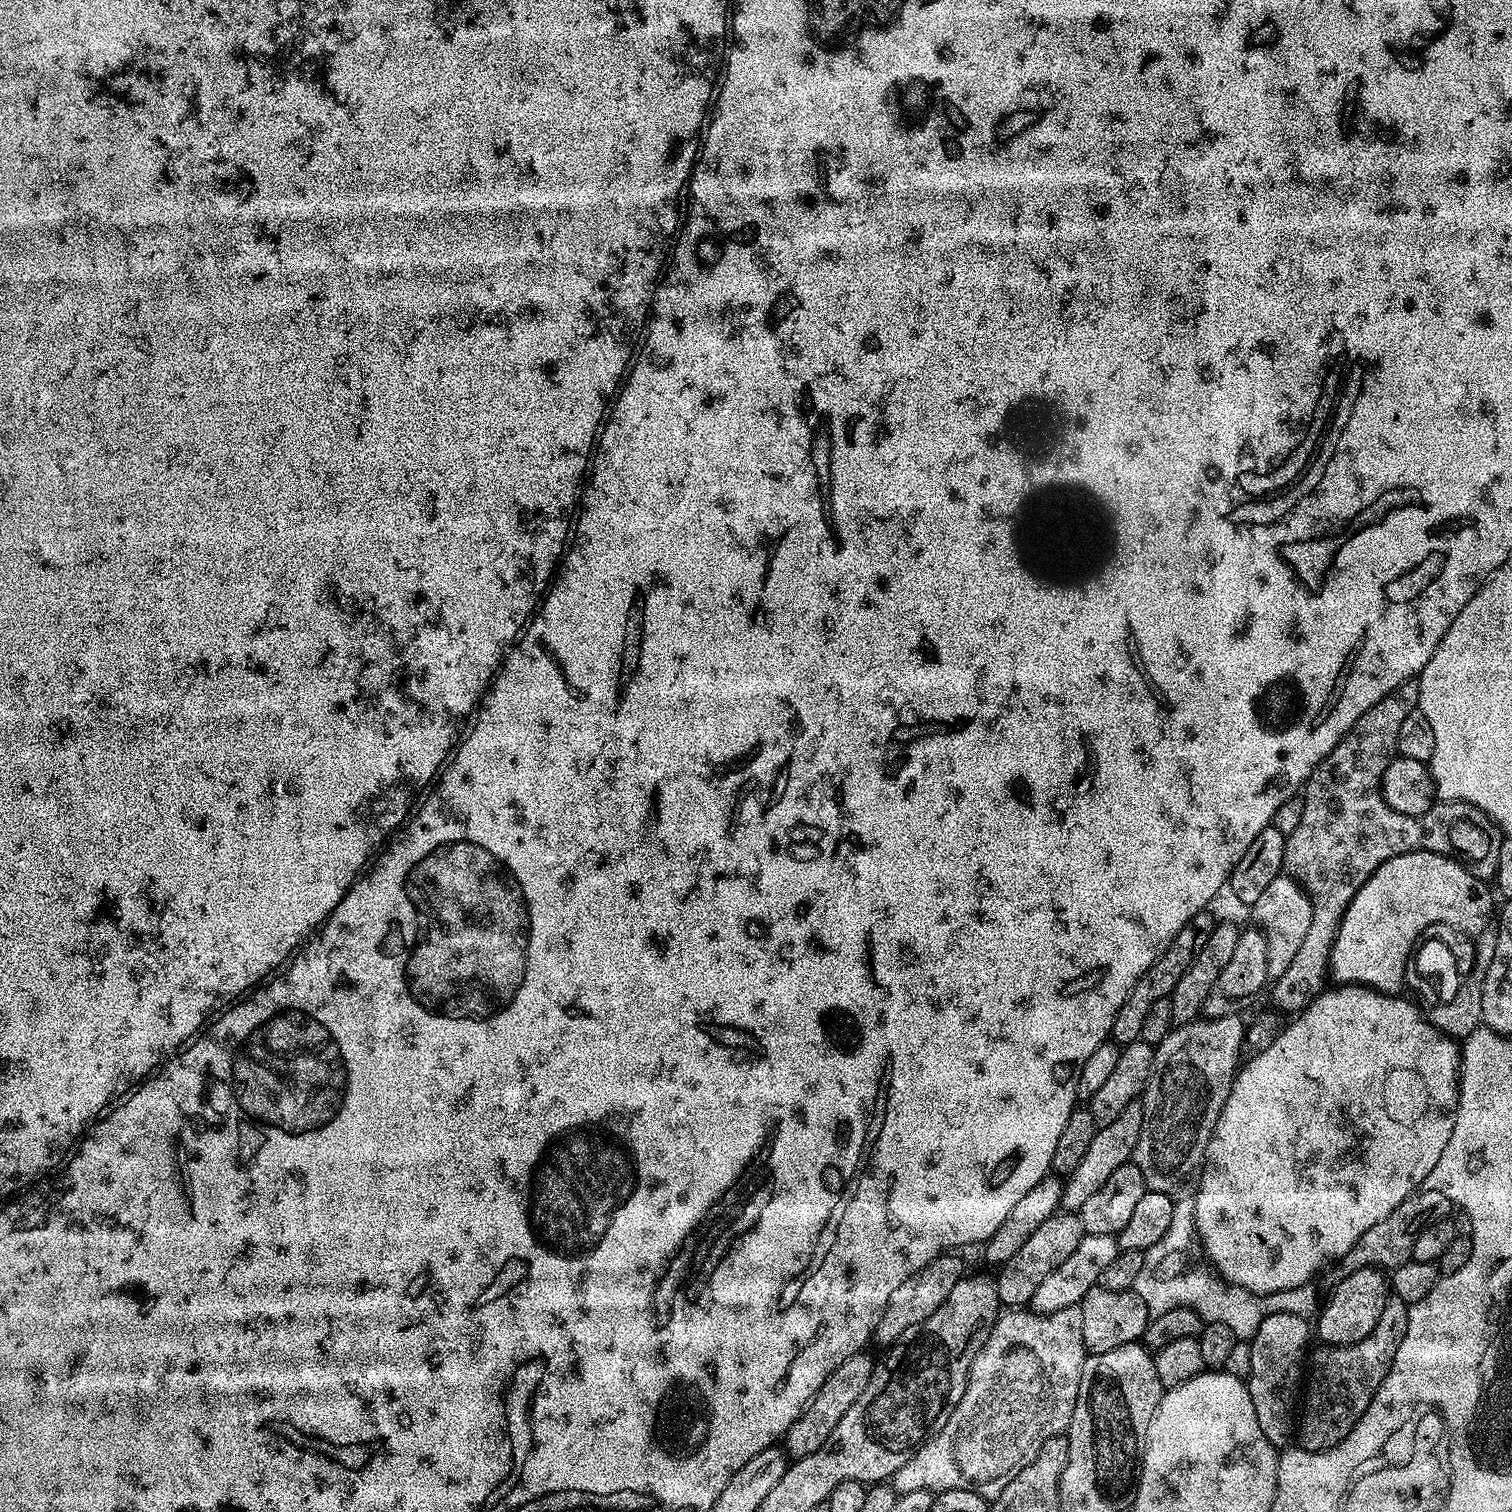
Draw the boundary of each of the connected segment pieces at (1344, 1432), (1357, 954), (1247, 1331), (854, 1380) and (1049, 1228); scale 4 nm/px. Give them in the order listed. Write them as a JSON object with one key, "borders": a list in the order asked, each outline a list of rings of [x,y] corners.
{"borders":[[[[1389,1295],[1378,1326],[1362,1342],[1324,1344],[1313,1351],[1306,1372],[1306,1391],[1302,1396],[1302,1415],[1298,1420],[1298,1444],[1308,1452],[1324,1452],[1338,1446],[1354,1430],[1358,1418],[1366,1414],[1378,1386],[1386,1378],[1394,1354],[1406,1334],[1410,1306],[1402,1298]]],[[[1407,852],[1390,858],[1390,862],[1382,862],[1382,866],[1378,866],[1378,870],[1374,870],[1374,874],[1370,874],[1368,881],[1360,887],[1358,894],[1354,894],[1346,914],[1340,919],[1340,928],[1336,931],[1332,947],[1331,975],[1336,975],[1340,984],[1356,983],[1378,992],[1403,993],[1407,958],[1412,955],[1416,941],[1427,927],[1436,923],[1448,924],[1469,938],[1479,936],[1489,927],[1493,889],[1488,887],[1459,860],[1451,860],[1449,856],[1437,852]]],[[[1180,1198],[1174,1203],[1174,1219],[1170,1221],[1170,1230],[1166,1230],[1166,1234],[1162,1234],[1159,1242],[1154,1242],[1154,1246],[1150,1246],[1143,1252],[1142,1270],[1138,1273],[1134,1291],[1138,1294],[1138,1298],[1142,1298],[1142,1302],[1146,1302],[1149,1317],[1167,1314],[1169,1310],[1175,1308],[1192,1308],[1203,1318],[1205,1324],[1223,1322],[1225,1326],[1230,1326],[1230,1330],[1234,1330],[1237,1341],[1248,1342],[1251,1341],[1252,1335],[1258,1330],[1258,1326],[1262,1326],[1262,1322],[1266,1318],[1270,1318],[1270,1314],[1298,1314],[1304,1316],[1306,1312],[1304,1308],[1314,1307],[1313,1309],[1315,1309],[1317,1307],[1314,1297],[1304,1296],[1306,1294],[1304,1288],[1255,1296],[1252,1292],[1246,1291],[1245,1288],[1233,1288],[1231,1285],[1224,1283],[1211,1271],[1208,1271],[1208,1273],[1203,1272],[1200,1268],[1187,1268],[1188,1251],[1191,1250],[1192,1244],[1194,1248],[1194,1204],[1191,1199]]],[[[857,1354],[846,1358],[846,1362],[842,1362],[842,1366],[838,1366],[838,1370],[834,1370],[830,1378],[822,1382],[818,1394],[814,1394],[812,1401],[805,1406],[804,1413],[792,1423],[786,1437],[786,1452],[792,1460],[801,1460],[806,1458],[806,1454],[814,1454],[814,1450],[818,1450],[826,1442],[826,1438],[834,1434],[834,1426],[842,1422],[842,1414],[846,1414],[846,1410],[850,1410],[850,1406],[858,1402],[858,1394],[866,1390],[874,1367],[873,1360],[867,1356]]],[[[1061,1211],[1055,1216],[1046,1218],[1046,1222],[1042,1222],[1042,1226],[1038,1226],[1038,1230],[1034,1230],[1034,1234],[1026,1238],[1022,1250],[1018,1250],[1014,1258],[999,1265],[997,1272],[1000,1273],[995,1273],[994,1279],[1001,1305],[1008,1310],[1020,1310],[1031,1305],[1034,1290],[1038,1290],[1041,1282],[1049,1274],[1054,1274],[1054,1270],[1058,1270],[1058,1266],[1062,1266],[1062,1262],[1066,1262],[1070,1254],[1074,1254],[1078,1242],[1082,1242],[1084,1235],[1086,1235],[1084,1227],[1075,1212]]]]}

